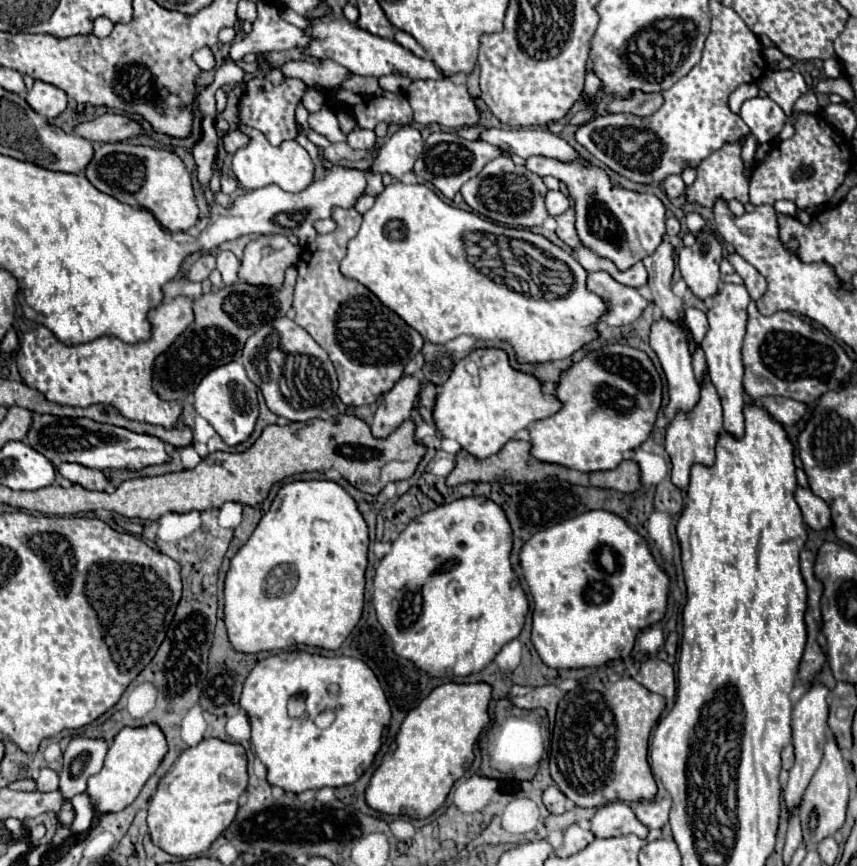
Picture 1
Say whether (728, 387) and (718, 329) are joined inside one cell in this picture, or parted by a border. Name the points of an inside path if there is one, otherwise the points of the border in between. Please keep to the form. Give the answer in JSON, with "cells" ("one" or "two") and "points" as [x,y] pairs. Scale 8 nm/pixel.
{"cells":"one","points":[[723,360]]}

